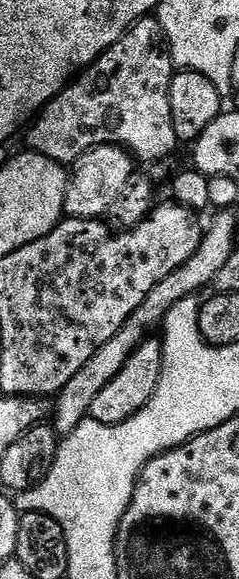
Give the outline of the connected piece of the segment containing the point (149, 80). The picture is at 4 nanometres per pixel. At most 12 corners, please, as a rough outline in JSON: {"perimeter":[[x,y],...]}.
{"perimeter":[[139,19],[33,116],[27,148],[180,147],[174,58]]}

